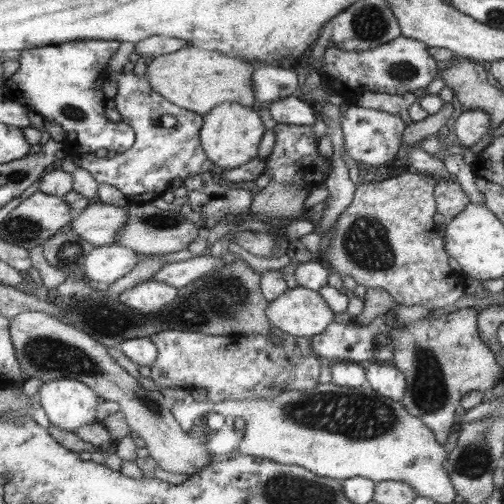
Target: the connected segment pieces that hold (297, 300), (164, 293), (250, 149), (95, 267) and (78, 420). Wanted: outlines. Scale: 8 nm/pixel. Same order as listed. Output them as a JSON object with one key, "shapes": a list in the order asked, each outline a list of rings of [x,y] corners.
{"shapes":[[[[300,286],[288,289],[269,302],[265,313],[281,331],[309,338],[324,333],[334,320],[334,312],[320,293]]],[[[149,279],[120,293],[118,299],[124,306],[140,312],[141,316],[151,313],[153,316],[176,298],[178,289],[179,287],[170,286],[166,282]]],[[[223,103],[216,106],[208,115],[203,116],[203,125],[199,132],[201,147],[210,162],[220,166],[223,170],[247,165],[258,156],[258,146],[264,136],[266,128],[254,112],[254,108],[246,108],[240,103]]],[[[114,243],[95,247],[82,260],[81,267],[88,281],[96,281],[105,287],[134,270],[139,262],[138,258],[135,251]]],[[[60,378],[44,382],[38,390],[39,406],[44,408],[52,425],[75,432],[96,422],[98,396],[87,383]]]]}

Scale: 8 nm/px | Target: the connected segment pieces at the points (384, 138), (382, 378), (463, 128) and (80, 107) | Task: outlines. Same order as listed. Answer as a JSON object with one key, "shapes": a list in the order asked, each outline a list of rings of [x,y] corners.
{"shapes":[[[[349,104],[348,110],[342,115],[340,122],[343,130],[343,150],[350,155],[361,167],[372,166],[378,169],[387,167],[396,160],[400,146],[402,146],[402,132],[407,128],[407,123],[400,116],[394,116],[387,111],[371,110],[370,107]]],[[[369,362],[364,366],[369,386],[386,398],[402,401],[407,392],[407,377],[403,371],[383,362]]],[[[479,109],[462,110],[450,120],[450,129],[452,131],[454,142],[471,147],[490,128],[490,116]]],[[[73,41],[65,43],[64,45],[47,45],[44,47],[37,47],[34,49],[24,50],[22,52],[22,56],[20,58],[20,67],[19,69],[12,75],[10,75],[9,79],[5,80],[5,85],[3,86],[3,90],[5,92],[5,98],[7,100],[16,102],[24,107],[27,107],[30,111],[37,113],[41,117],[44,117],[46,120],[50,120],[52,122],[56,122],[56,124],[60,124],[64,129],[64,132],[67,134],[68,141],[72,143],[72,154],[80,155],[80,154],[94,154],[96,150],[100,150],[100,148],[106,148],[106,150],[114,150],[114,152],[123,153],[126,150],[130,149],[132,145],[135,144],[135,129],[131,127],[128,123],[124,122],[112,122],[106,118],[106,102],[108,101],[105,92],[102,90],[103,84],[110,78],[110,73],[107,71],[108,60],[116,54],[119,50],[121,43],[117,41]]]]}

